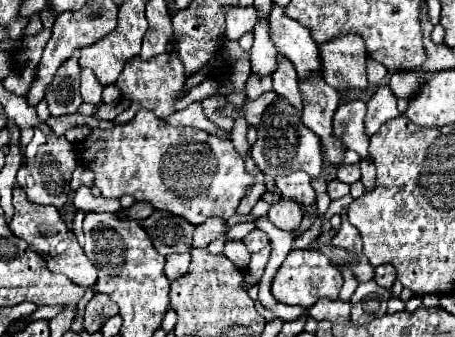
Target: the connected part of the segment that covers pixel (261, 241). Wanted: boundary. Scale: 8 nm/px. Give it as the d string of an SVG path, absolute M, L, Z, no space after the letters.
M255 228L253 232L249 232L249 236L247 236L243 242L245 242L247 250L253 254L253 252L259 252L259 250L263 250L263 248L269 244L269 236L267 236L263 230Z

